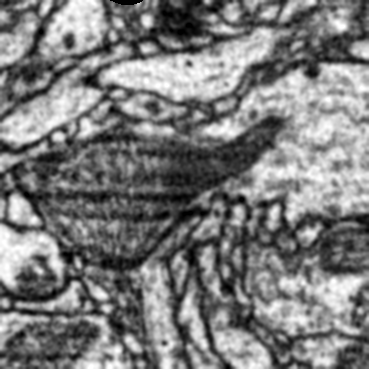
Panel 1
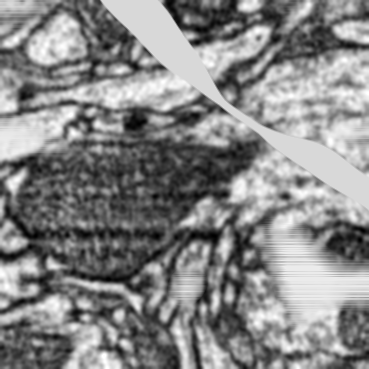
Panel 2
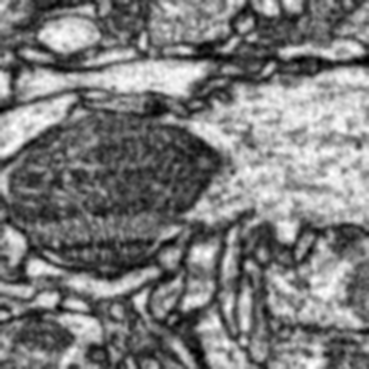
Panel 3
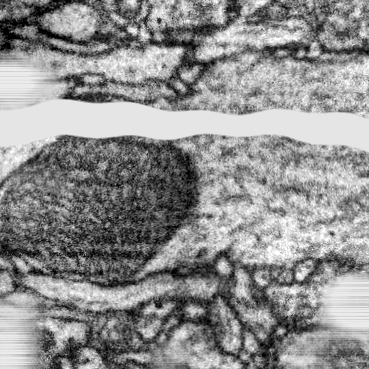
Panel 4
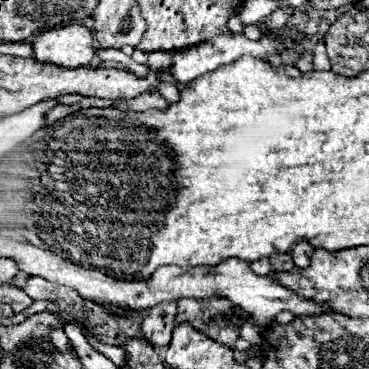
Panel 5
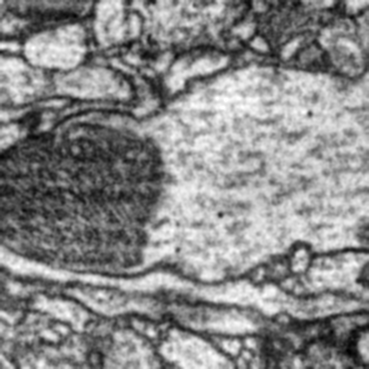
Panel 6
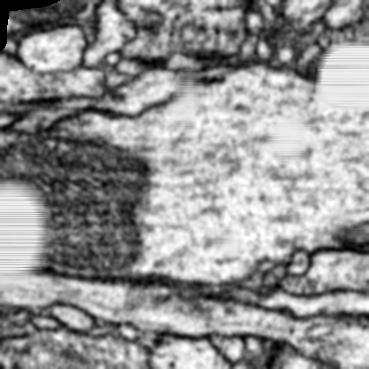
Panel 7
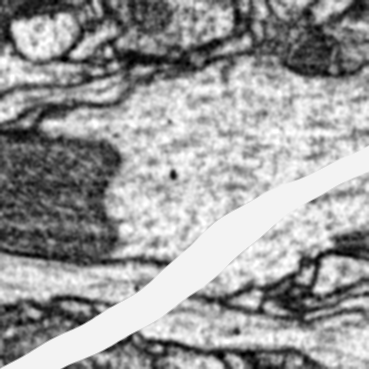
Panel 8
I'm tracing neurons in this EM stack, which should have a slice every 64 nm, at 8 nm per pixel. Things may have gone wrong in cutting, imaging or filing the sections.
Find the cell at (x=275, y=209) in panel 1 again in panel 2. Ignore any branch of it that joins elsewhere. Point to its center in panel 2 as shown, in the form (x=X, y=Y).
(x=258, y=237)

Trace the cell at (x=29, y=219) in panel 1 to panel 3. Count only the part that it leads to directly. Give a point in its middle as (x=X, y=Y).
(x=14, y=244)

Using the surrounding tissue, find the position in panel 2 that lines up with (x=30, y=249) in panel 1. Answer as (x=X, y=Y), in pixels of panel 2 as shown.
(x=20, y=261)

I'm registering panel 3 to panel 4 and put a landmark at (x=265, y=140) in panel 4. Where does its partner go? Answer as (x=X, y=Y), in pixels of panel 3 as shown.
(x=269, y=132)

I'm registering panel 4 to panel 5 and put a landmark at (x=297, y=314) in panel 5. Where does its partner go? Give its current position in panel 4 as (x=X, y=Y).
(x=293, y=326)

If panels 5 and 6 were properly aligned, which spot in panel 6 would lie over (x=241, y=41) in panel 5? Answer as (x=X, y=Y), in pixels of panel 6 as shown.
(x=245, y=46)

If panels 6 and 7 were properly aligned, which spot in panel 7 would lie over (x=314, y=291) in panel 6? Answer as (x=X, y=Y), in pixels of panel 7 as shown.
(x=314, y=290)

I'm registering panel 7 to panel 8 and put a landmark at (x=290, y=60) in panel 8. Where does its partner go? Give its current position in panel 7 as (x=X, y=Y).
(x=298, y=72)

